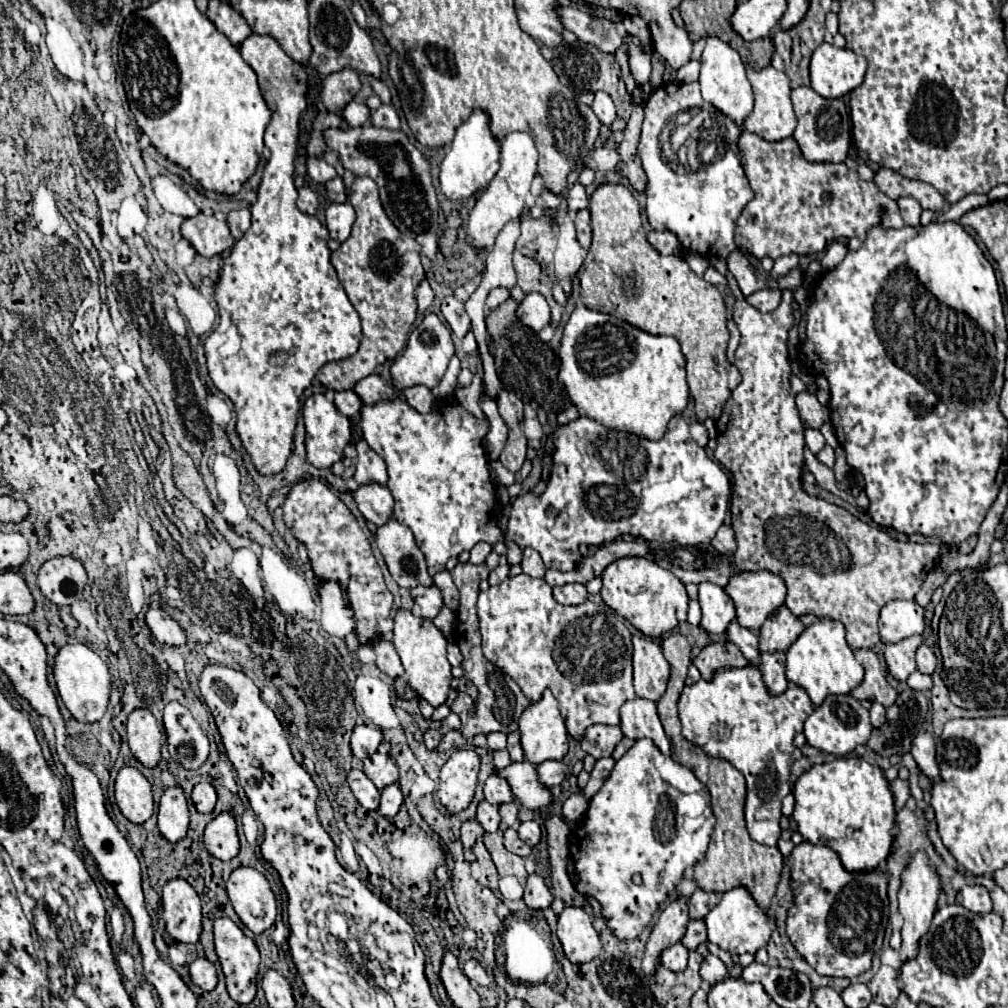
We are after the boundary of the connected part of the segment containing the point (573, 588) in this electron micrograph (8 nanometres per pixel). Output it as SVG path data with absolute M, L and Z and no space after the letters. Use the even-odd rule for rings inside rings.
M568 583L562 587L554 587L554 599L562 605L580 605L588 597L588 591L580 583Z

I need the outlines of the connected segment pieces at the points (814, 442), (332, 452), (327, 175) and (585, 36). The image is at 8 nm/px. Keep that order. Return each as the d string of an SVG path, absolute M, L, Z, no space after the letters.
M806 429L806 445L808 445L808 449L816 455L820 449L824 449L824 445L826 445L826 439L822 437L822 433L818 431L818 429Z
M316 393L304 401L302 407L306 423L306 451L308 461L326 469L342 459L342 451L352 437L350 421L336 411L322 393Z
M308 159L308 175L314 183L326 183L336 177L336 171L324 159Z
M560 7L558 15L562 15L562 23L566 23L566 29L576 33L580 41L594 45L602 53L616 53L620 49L622 33L612 21L592 17L572 7Z

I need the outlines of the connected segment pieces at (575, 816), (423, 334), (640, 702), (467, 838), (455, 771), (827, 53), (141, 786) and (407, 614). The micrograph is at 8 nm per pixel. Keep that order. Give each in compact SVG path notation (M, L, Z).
M582 793L572 794L562 805L562 815L566 822L576 822L587 810L588 803Z
M430 313L410 333L410 339L408 339L408 345L406 345L404 353L398 355L398 359L394 361L394 365L392 365L392 381L398 387L426 385L428 389L434 389L442 381L452 357L454 357L454 343L452 343L450 331L444 327L444 323L434 313Z
M642 697L626 701L622 705L620 717L622 717L620 727L626 737L630 737L630 739L648 737L658 745L658 749L664 755L670 755L670 741L662 729L654 701L642 699Z
M468 819L468 821L462 823L462 843L464 843L464 847L472 847L476 843L476 839L482 837L482 835L484 835L484 829L476 819Z
M472 747L456 749L440 771L438 797L450 813L464 811L472 799L480 773L480 757Z
M822 43L810 61L812 89L826 97L844 97L864 81L866 59L850 49L838 49Z
M122 767L116 777L116 803L126 819L144 823L152 817L152 785L134 767Z
M398 609L396 617L394 617L394 647L402 659L410 687L422 699L426 699L432 707L442 705L450 691L450 681L452 681L450 669L452 667L446 659L446 645L448 645L446 637L430 619L416 617L416 615L412 615L412 611Z

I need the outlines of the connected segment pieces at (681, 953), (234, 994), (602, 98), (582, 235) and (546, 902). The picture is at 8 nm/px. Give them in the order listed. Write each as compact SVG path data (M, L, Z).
M678 941L674 945L670 945L668 949L662 951L662 957L660 957L662 965L672 969L672 971L682 971L686 969L686 961L688 961L688 949Z
M228 917L214 921L214 941L216 941L216 953L222 963L226 989L230 997L240 1005L248 1005L256 997L256 977L258 977L258 965L260 965L260 953L256 943L250 937L246 937L242 929Z
M596 91L592 109L594 109L596 117L598 117L604 125L612 125L612 121L616 119L616 107L614 107L610 95L606 95L604 91Z
M578 211L576 213L576 233L578 233L578 243L588 249L592 243L592 229L590 229L590 211Z
M538 873L528 875L528 881L524 885L524 901L530 909L546 909L552 905L554 897L550 889L544 883L544 877Z

